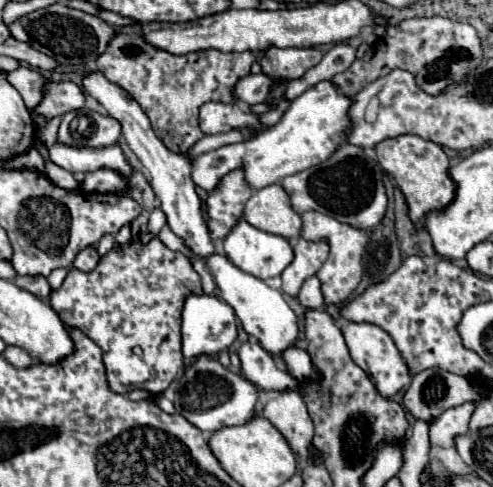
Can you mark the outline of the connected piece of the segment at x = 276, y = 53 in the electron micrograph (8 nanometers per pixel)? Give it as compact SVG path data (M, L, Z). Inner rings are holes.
M275 48L267 50L267 58L261 60L261 68L271 78L299 78L315 66L315 52L309 48Z

